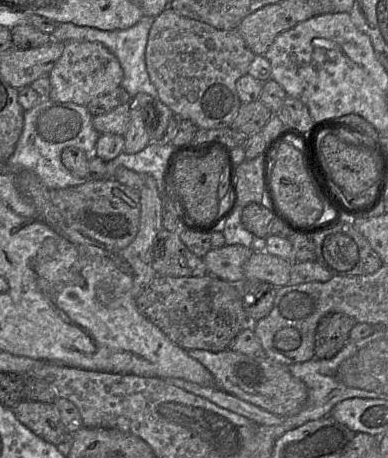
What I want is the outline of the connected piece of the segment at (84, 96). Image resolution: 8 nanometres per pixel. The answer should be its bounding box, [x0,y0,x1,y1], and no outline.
[48,41,124,105]

